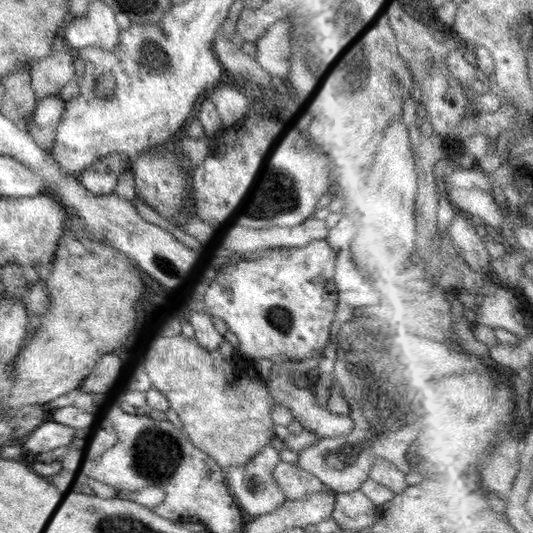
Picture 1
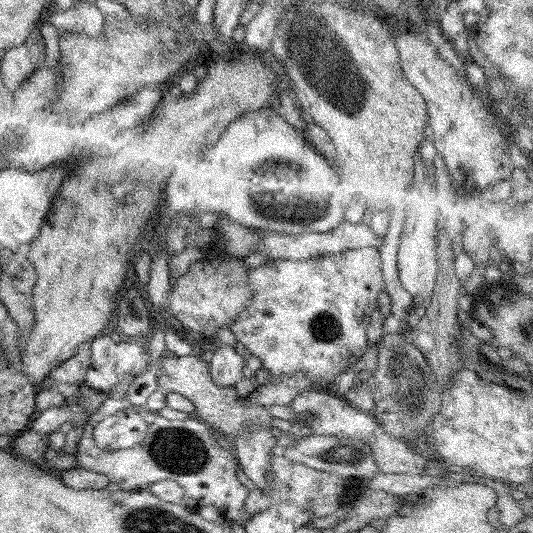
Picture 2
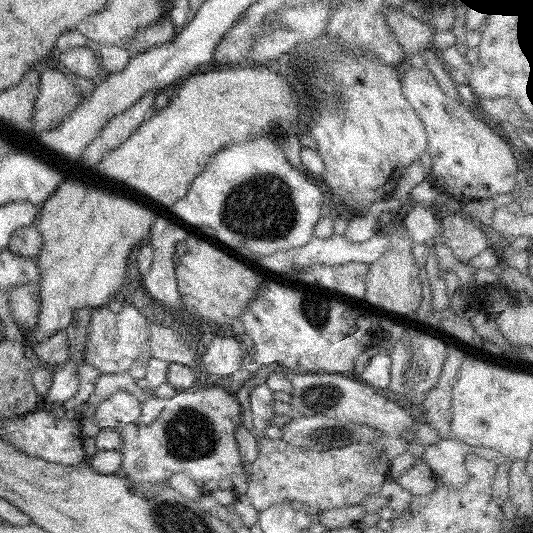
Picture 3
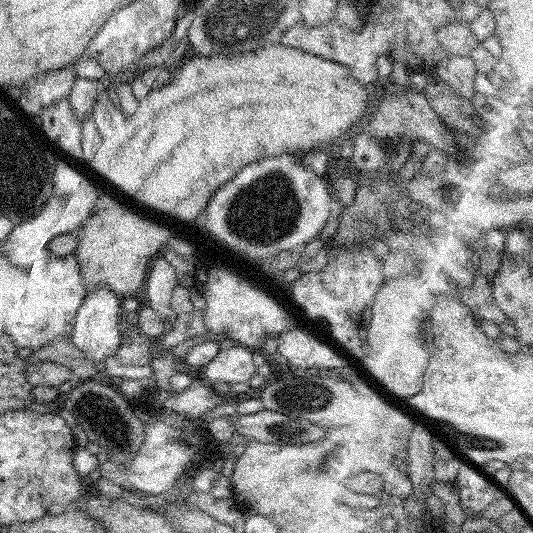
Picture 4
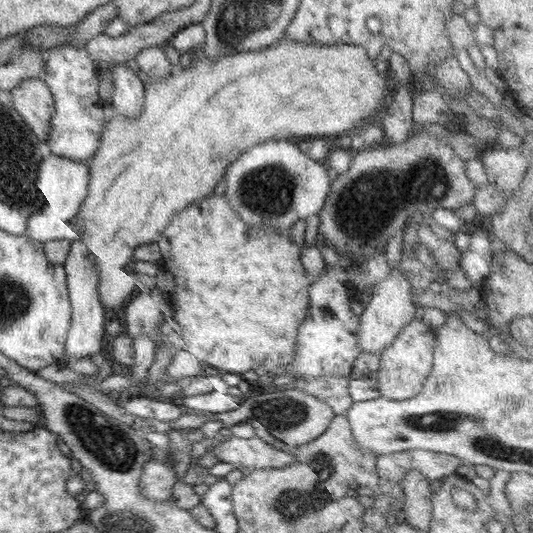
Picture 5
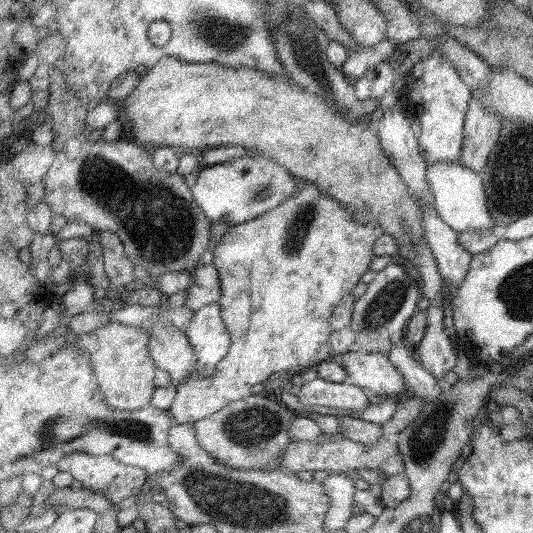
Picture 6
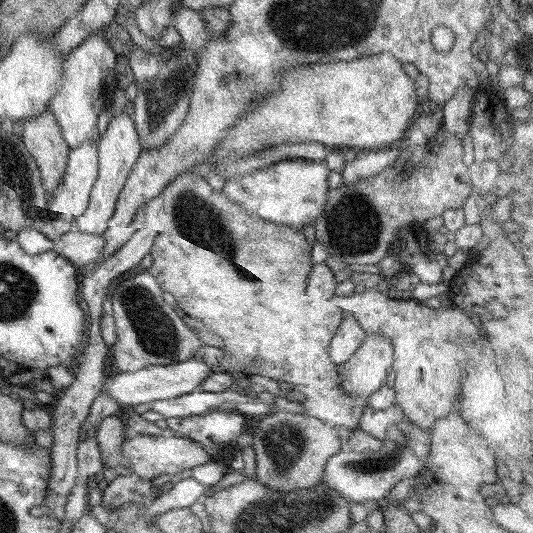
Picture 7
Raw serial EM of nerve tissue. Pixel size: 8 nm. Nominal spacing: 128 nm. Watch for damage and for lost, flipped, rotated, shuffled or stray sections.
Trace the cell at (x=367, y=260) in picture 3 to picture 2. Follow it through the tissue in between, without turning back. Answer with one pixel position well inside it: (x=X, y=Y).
(x=307, y=247)

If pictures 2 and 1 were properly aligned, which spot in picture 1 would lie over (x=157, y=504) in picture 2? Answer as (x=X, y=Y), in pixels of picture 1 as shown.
(x=137, y=513)

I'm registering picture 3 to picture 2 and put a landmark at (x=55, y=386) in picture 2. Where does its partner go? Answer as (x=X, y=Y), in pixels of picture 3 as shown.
(x=50, y=362)

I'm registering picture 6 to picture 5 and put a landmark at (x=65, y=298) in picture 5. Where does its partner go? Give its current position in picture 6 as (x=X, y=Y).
(x=467, y=288)

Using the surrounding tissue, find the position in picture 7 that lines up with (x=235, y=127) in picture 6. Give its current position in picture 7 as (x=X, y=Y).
(x=290, y=122)

